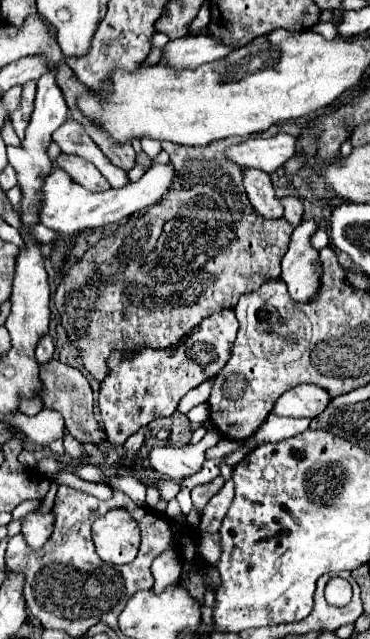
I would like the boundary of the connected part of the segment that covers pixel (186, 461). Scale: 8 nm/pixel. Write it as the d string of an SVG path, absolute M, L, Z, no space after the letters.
M210 430L198 444L188 444L180 448L172 446L154 446L148 454L150 466L174 480L182 480L194 472L198 472L204 464L204 450L216 446L222 440L218 430Z

